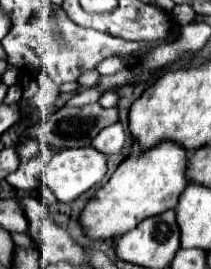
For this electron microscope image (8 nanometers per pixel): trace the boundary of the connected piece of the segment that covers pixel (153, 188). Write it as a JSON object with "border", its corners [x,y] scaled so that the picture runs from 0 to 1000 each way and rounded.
{"border":[[[768,524],[711,554],[654,561],[588,591],[512,680],[455,710],[379,799],[379,829],[436,888],[559,888],[673,814],[825,777],[891,688],[900,561],[825,524]]]}

